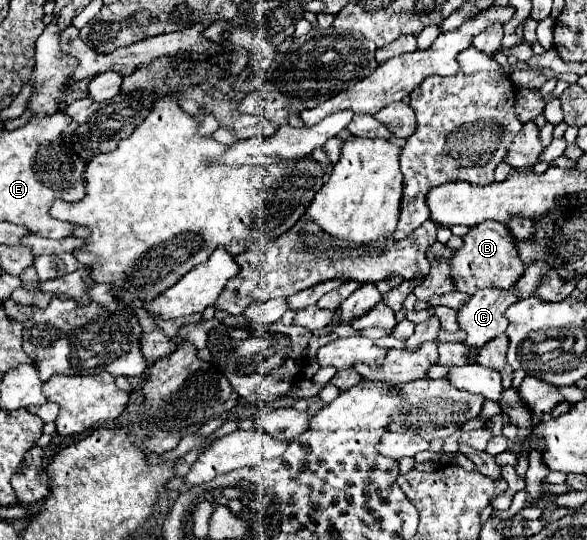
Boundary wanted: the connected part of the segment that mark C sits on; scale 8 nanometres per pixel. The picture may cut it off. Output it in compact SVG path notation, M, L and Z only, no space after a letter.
M494 287L476 291L458 313L458 323L468 333L466 345L480 349L486 341L504 333L508 327L504 313L514 301L518 301L514 287L502 291Z

